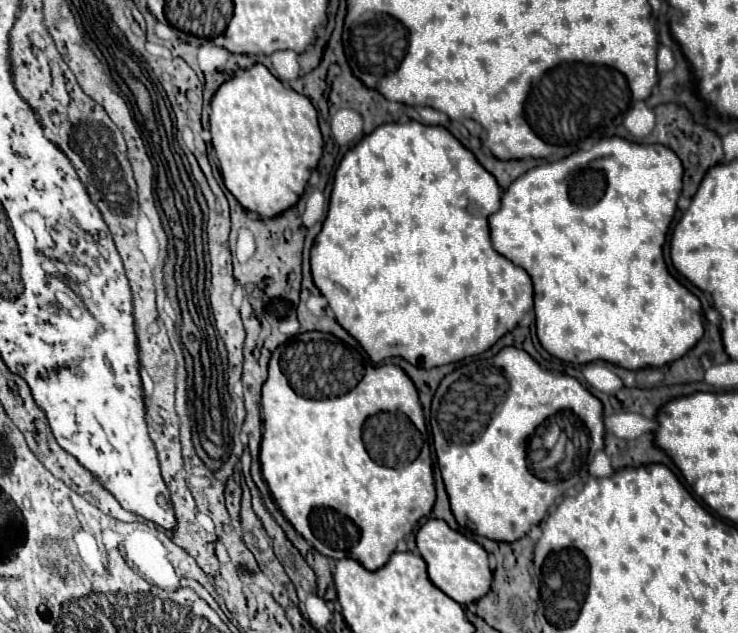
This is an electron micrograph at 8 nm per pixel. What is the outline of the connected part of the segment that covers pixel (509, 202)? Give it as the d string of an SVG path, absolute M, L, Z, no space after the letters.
M609 137L609 139L599 141L597 145L593 145L587 151L577 151L565 159L529 169L519 179L515 179L509 185L509 189L503 193L499 211L489 217L491 241L493 241L493 247L503 257L511 259L515 265L523 267L531 275L533 285L535 285L537 337L551 355L555 355L563 361L569 361L569 363L591 363L591 361L601 359L601 361L607 361L607 363L613 363L613 365L619 365L625 369L663 367L665 363L681 359L703 337L699 299L669 273L665 259L663 259L665 235L675 217L677 199L679 199L681 187L683 187L681 179L683 179L683 165L673 149L669 149L665 145L639 145L639 143L627 141L623 137Z

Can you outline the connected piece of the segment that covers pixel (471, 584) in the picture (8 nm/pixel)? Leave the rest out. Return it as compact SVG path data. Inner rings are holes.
M427 519L427 523L421 525L417 531L417 547L421 557L427 561L429 579L457 603L469 605L489 591L493 579L489 553L477 541L453 531L443 519Z

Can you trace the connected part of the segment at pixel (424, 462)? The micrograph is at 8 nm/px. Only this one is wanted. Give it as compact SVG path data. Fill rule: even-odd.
M311 331L311 333L299 333L279 345L269 361L269 377L263 385L263 397L261 397L261 407L263 407L263 439L261 439L261 471L263 479L267 481L275 503L283 511L283 515L293 523L293 527L323 555L329 559L355 559L363 563L367 569L375 571L381 569L391 553L395 551L395 545L399 539L409 535L413 531L413 525L429 515L433 503L435 503L435 483L433 483L433 463L431 463L431 447L427 439L427 427L415 427L415 425L425 425L425 415L421 409L421 401L417 395L417 389L409 375L399 367L399 365L373 365L369 361L361 361L357 355L341 355L341 345L343 341L337 339L331 333L321 333L321 331Z

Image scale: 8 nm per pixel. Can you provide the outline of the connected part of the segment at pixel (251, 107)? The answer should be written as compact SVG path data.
M257 63L251 69L235 73L219 87L211 101L209 123L213 149L221 165L225 187L245 209L261 217L275 217L297 205L307 187L307 179L311 177L311 171L317 167L323 153L323 137L319 131L317 111L305 95L293 91L289 85L273 77L265 65Z

